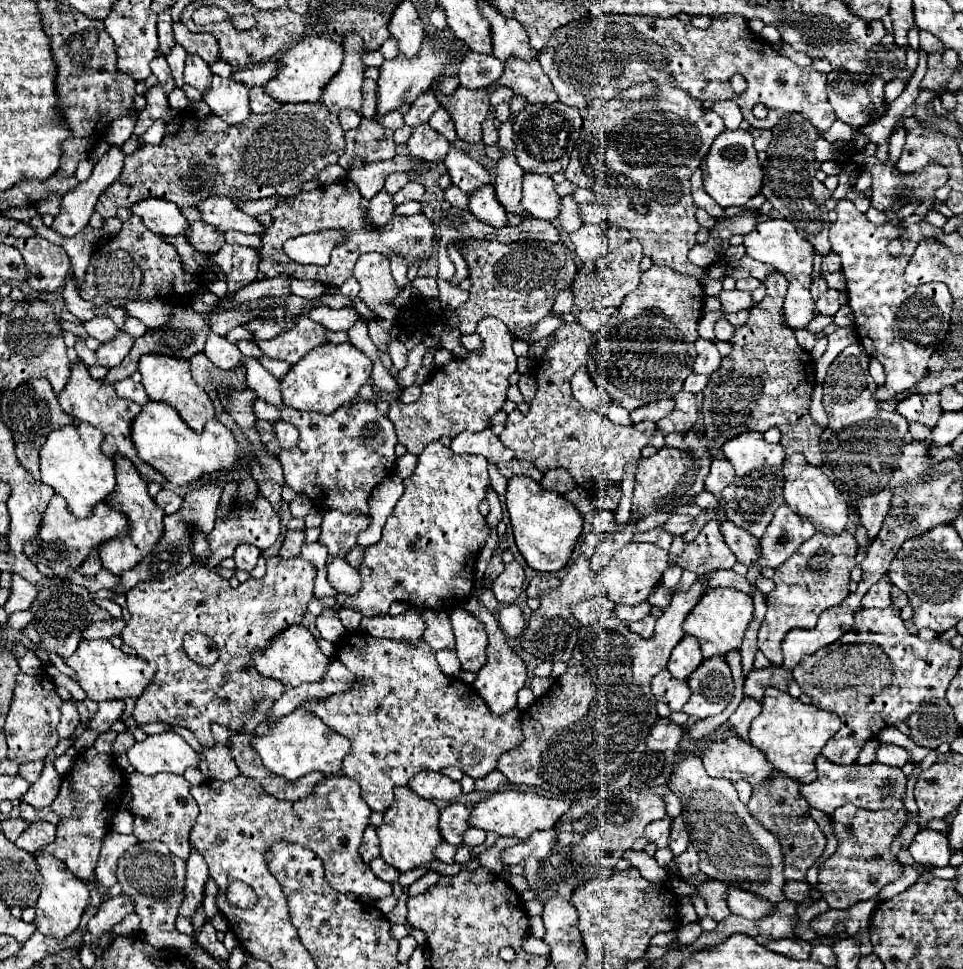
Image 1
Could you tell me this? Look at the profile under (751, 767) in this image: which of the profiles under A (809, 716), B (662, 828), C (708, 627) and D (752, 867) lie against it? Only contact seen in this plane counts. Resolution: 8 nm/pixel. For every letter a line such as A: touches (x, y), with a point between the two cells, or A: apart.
A: touches (763, 753)
B: apart
C: apart
D: touches (712, 776)

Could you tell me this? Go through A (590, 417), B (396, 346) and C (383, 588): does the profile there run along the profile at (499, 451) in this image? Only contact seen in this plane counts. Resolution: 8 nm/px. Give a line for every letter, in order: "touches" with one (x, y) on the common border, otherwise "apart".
A: touches (507, 446)
B: apart
C: touches (469, 453)

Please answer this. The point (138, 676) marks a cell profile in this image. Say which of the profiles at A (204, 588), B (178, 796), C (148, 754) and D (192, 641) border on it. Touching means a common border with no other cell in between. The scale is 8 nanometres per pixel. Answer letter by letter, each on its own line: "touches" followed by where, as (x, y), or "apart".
A: touches (154, 673)
B: apart
C: apart
D: apart

